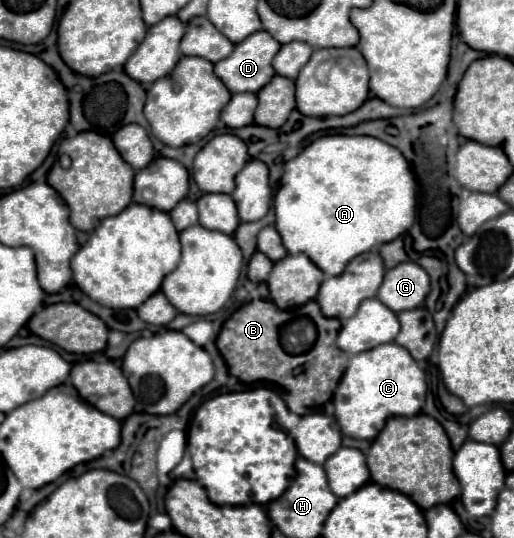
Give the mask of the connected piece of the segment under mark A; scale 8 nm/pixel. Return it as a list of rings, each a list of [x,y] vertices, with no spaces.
[[[324,135],[304,147],[294,159],[284,165],[280,185],[274,193],[276,231],[288,253],[304,253],[320,267],[328,277],[342,275],[344,267],[366,251],[372,251],[384,243],[404,235],[416,219],[416,179],[410,171],[404,155],[368,135]]]

